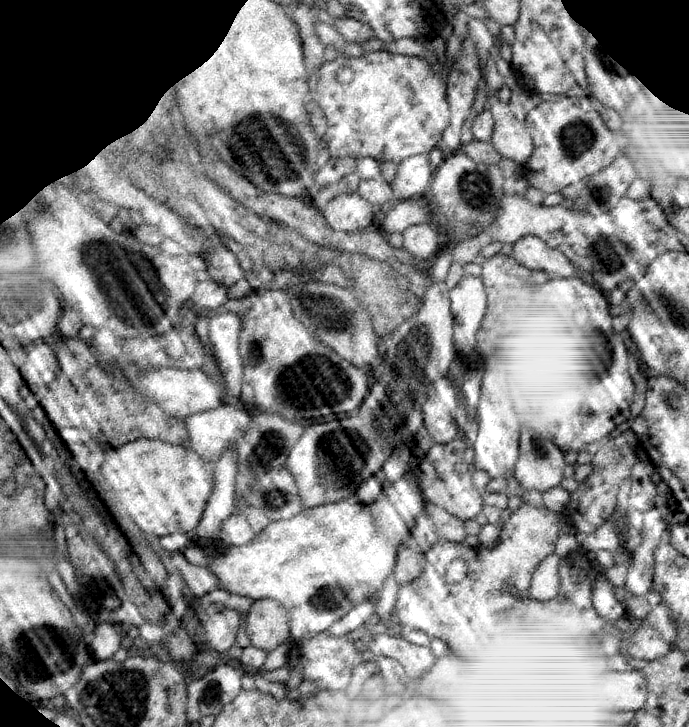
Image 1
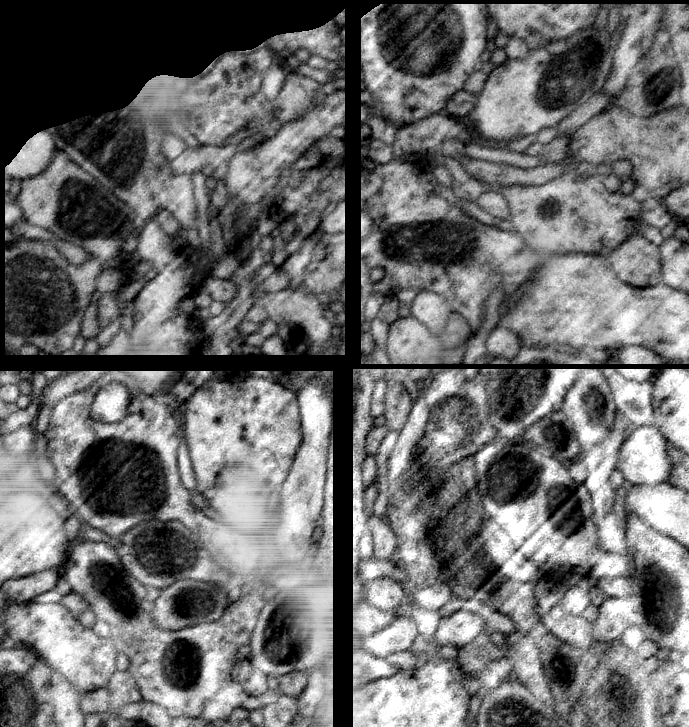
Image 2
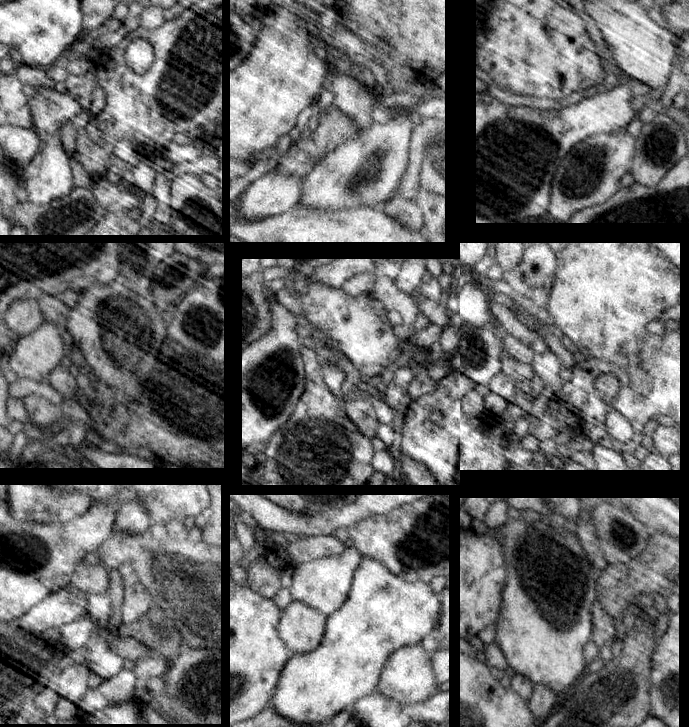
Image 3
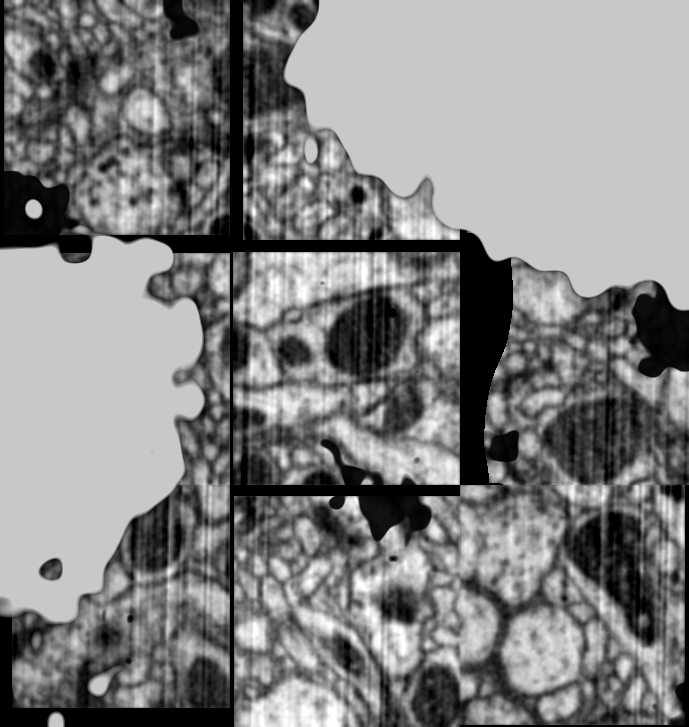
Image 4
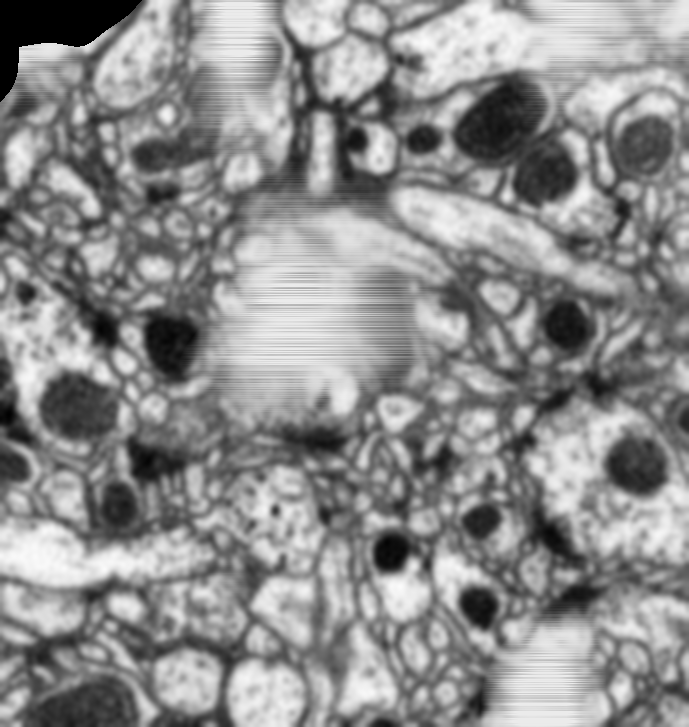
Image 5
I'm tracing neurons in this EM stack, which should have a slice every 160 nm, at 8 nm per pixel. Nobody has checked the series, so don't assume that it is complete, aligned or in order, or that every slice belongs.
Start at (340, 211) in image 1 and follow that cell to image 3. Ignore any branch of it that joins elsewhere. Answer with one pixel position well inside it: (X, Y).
(75, 683)

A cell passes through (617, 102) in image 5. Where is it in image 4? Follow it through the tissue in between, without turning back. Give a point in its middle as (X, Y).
(443, 342)

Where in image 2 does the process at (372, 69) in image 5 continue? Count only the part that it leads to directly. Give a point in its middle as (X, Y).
(637, 262)

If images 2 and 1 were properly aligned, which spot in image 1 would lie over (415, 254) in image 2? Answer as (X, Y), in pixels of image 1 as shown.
(462, 583)

